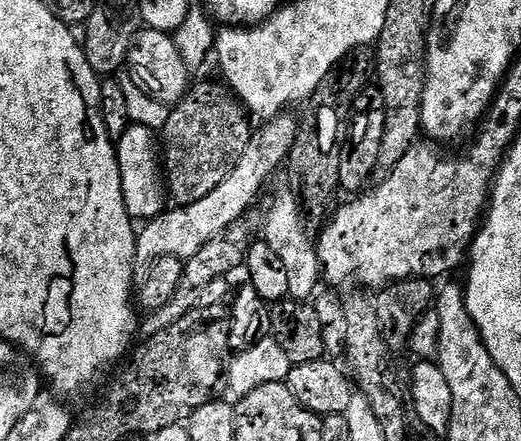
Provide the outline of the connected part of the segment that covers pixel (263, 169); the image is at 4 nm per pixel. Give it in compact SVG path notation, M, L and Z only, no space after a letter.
M270 129L266 133L266 153L250 153L242 157L234 165L234 170L223 176L217 187L208 193L204 199L184 206L175 206L163 210L160 216L151 218L143 230L139 230L136 239L135 260L144 265L151 264L162 257L177 257L185 261L196 255L202 247L214 236L229 230L239 222L246 208L258 197L258 192L265 183L265 177L287 160L293 145L295 130Z

